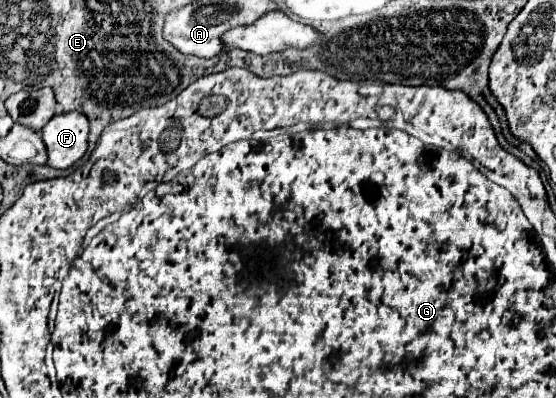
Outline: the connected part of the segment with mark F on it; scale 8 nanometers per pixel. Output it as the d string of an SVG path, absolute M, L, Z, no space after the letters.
M80 111L54 115L42 129L42 141L48 151L48 165L70 169L88 149L90 123Z

